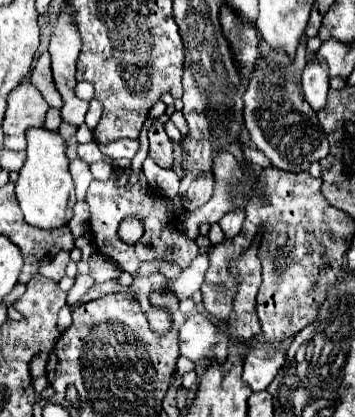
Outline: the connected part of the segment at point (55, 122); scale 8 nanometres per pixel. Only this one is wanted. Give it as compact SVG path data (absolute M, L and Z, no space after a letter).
M50 108L50 110L48 110L48 116L46 116L46 124L44 124L44 128L50 130L50 132L58 132L60 122L62 122L60 112L58 112L56 108Z

